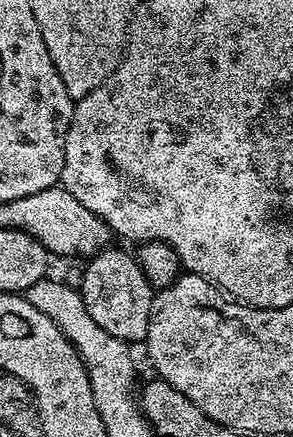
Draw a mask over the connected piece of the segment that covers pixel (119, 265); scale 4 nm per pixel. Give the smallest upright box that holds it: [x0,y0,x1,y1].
[78,246,153,345]

